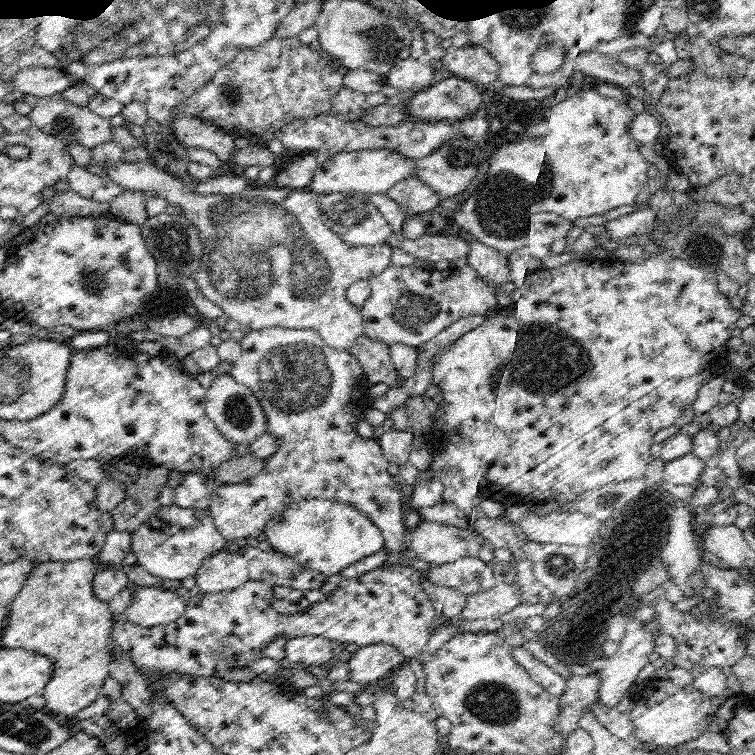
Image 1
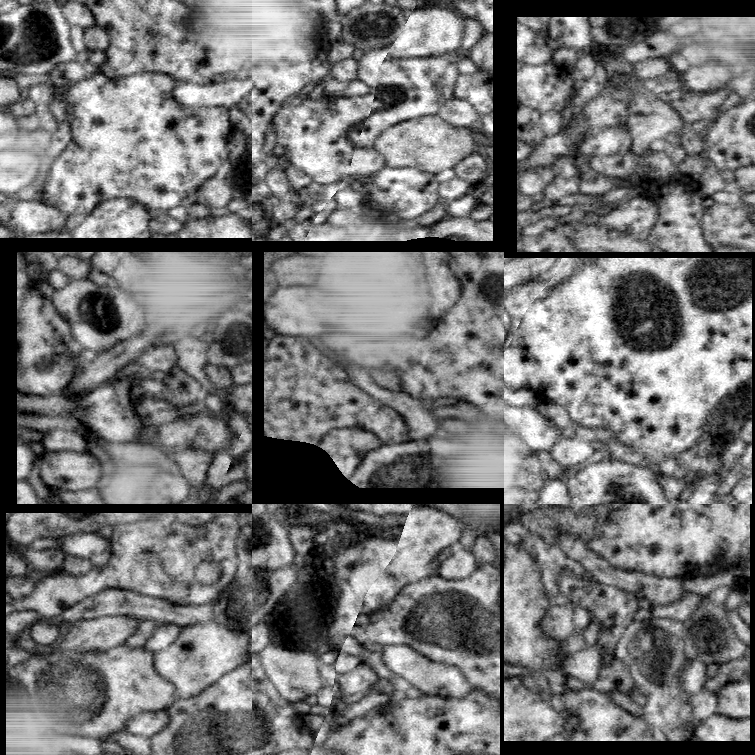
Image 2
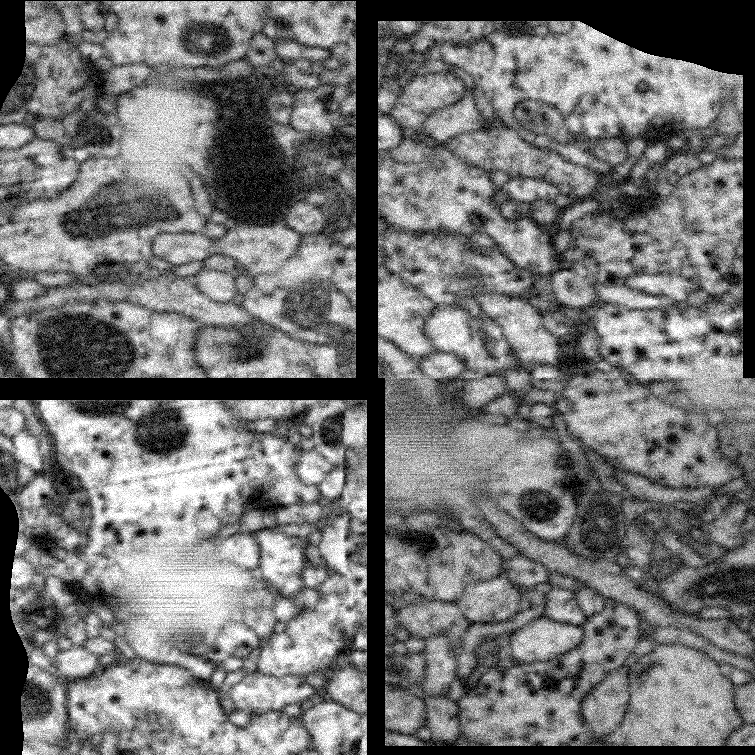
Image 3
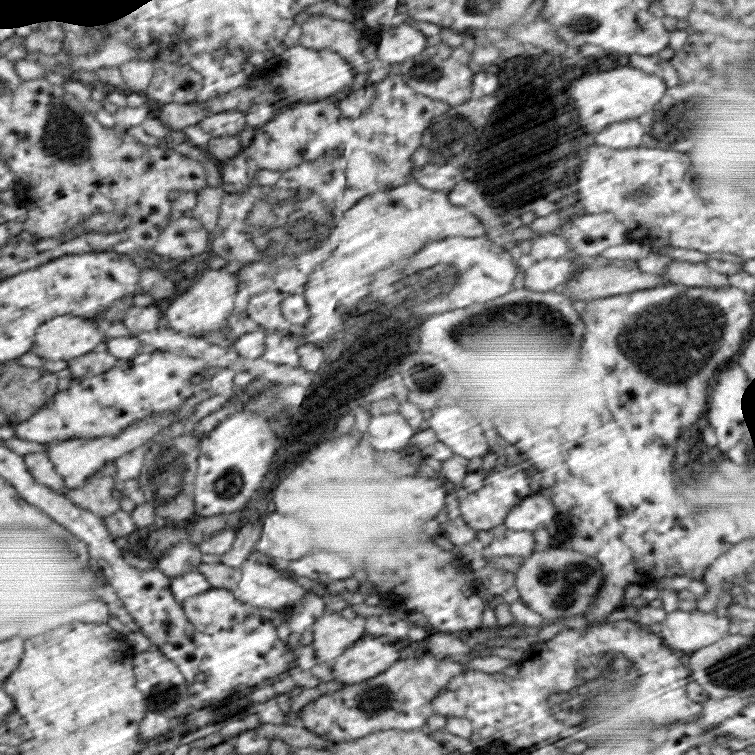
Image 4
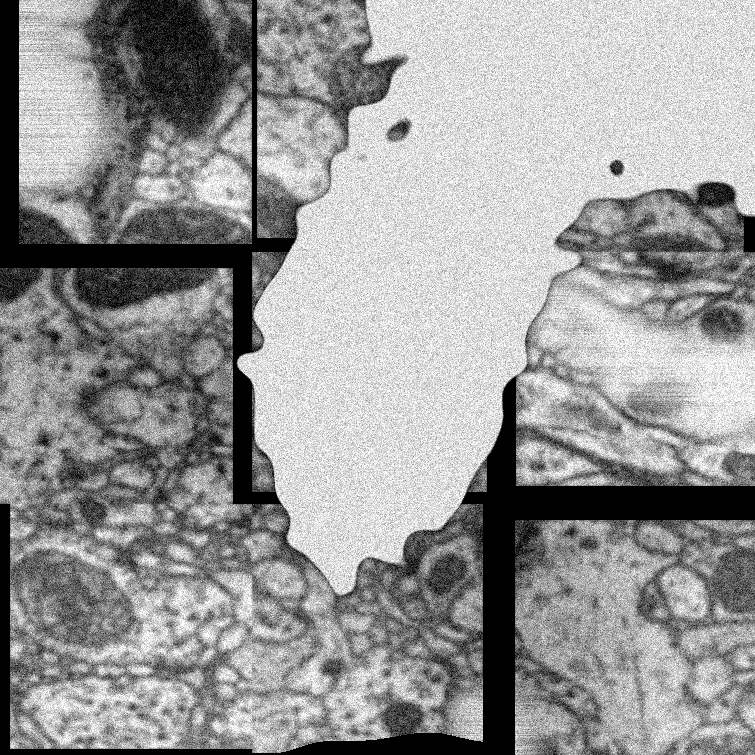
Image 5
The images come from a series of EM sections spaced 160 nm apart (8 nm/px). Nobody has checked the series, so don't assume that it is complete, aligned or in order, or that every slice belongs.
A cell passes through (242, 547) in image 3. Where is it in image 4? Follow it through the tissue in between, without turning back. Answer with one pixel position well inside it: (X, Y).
(536, 513)

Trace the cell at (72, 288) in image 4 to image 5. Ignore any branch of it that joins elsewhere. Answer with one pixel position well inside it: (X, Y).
(651, 212)

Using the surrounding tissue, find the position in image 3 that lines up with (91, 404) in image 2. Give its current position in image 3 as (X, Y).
(486, 534)

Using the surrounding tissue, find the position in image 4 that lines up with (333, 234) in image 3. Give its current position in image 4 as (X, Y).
(428, 167)

